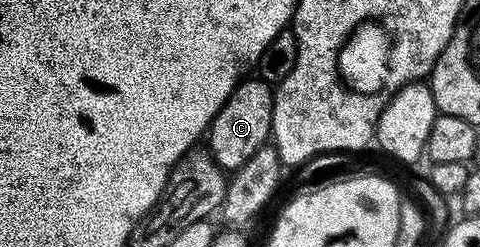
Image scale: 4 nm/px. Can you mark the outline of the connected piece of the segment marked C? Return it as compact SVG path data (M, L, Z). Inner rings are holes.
M243 78L230 94L230 100L220 109L220 113L216 113L208 132L208 150L213 159L222 166L223 171L236 172L258 149L268 143L274 130L274 93L275 88L263 79Z

